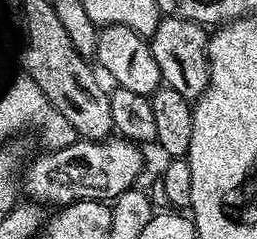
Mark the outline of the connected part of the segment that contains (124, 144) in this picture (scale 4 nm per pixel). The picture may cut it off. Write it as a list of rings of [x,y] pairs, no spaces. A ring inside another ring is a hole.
[[[77,138],[65,148],[45,151],[37,160],[27,161],[22,172],[22,192],[29,201],[41,206],[63,206],[74,202],[114,202],[127,188],[133,187],[144,168],[145,149],[133,140]]]

